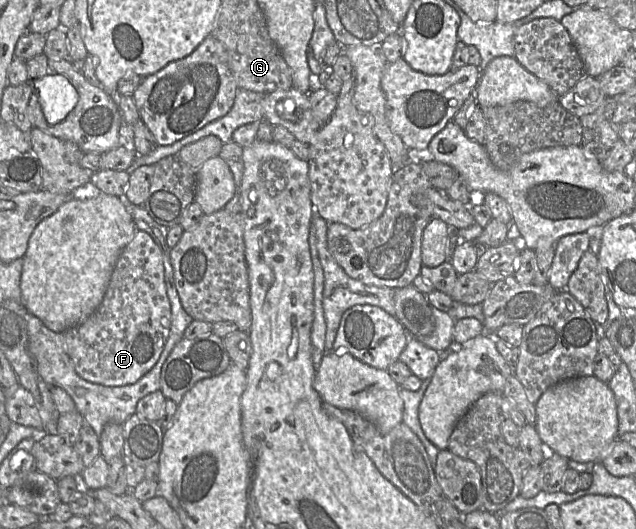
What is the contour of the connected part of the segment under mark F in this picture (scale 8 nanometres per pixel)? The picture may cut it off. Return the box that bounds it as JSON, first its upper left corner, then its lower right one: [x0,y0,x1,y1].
[64,229,172,386]

